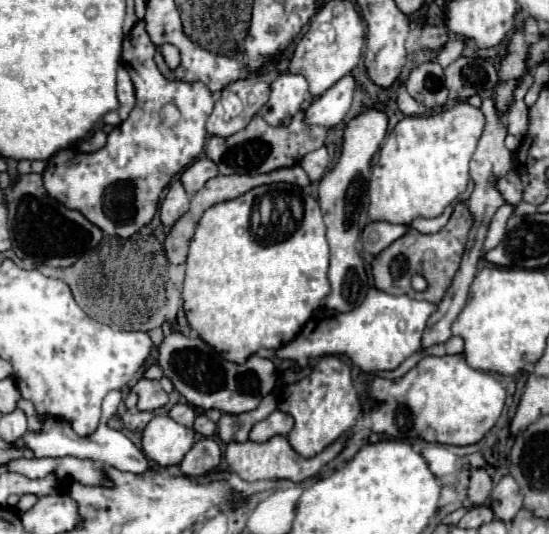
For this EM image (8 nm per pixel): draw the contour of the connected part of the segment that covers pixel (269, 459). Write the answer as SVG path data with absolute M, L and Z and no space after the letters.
M275 435L275 437L271 437L271 439L265 441L265 443L253 443L253 441L229 443L227 449L225 449L225 461L229 463L229 469L231 469L231 471L235 471L241 479L245 479L245 481L249 481L249 483L253 483L253 481L263 481L263 479L289 479L289 481L301 483L301 481L313 477L313 475L315 475L325 463L329 463L333 457L337 457L339 451L341 451L343 445L345 445L345 439L347 439L347 435L341 437L339 441L335 441L333 445L329 445L323 453L311 457L311 459L299 457L299 455L291 449L287 437L283 437L283 435Z

